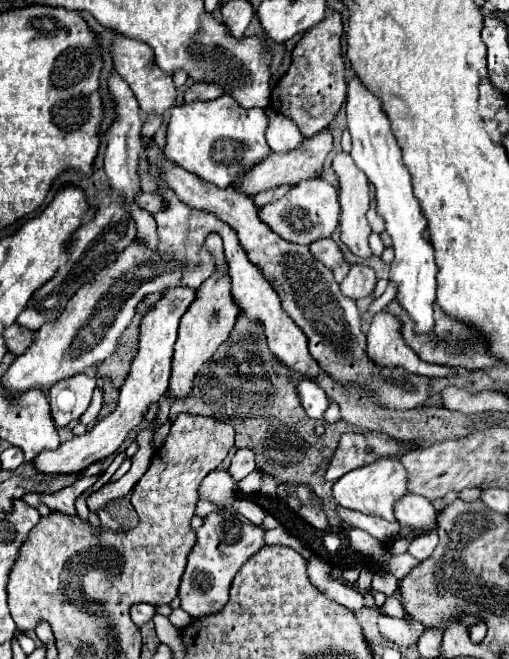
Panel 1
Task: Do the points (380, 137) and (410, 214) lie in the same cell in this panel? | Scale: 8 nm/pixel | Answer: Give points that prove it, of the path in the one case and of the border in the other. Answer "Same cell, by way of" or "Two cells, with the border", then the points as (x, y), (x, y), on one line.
Same cell, by way of (396, 200)

